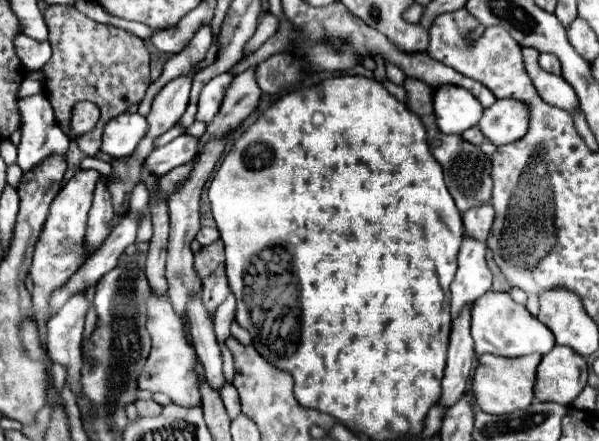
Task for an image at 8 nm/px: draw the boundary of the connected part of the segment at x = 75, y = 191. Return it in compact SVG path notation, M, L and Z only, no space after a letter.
M78 171L54 197L50 205L48 219L42 227L40 239L34 249L34 261L30 267L30 277L34 281L34 291L32 291L32 303L36 309L38 317L38 335L40 341L44 343L44 331L46 331L46 319L48 319L48 297L50 293L60 287L72 273L80 269L80 265L88 257L88 249L84 247L84 235L86 235L86 221L88 221L88 211L92 203L92 191L98 181L100 173L98 171Z

